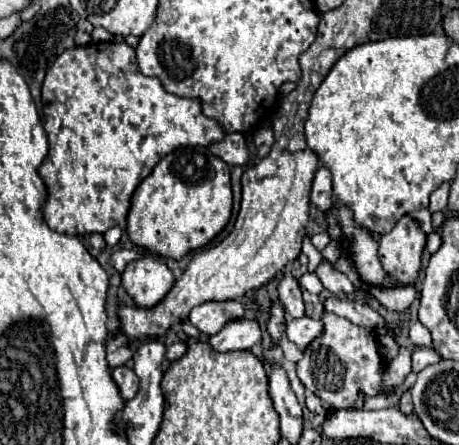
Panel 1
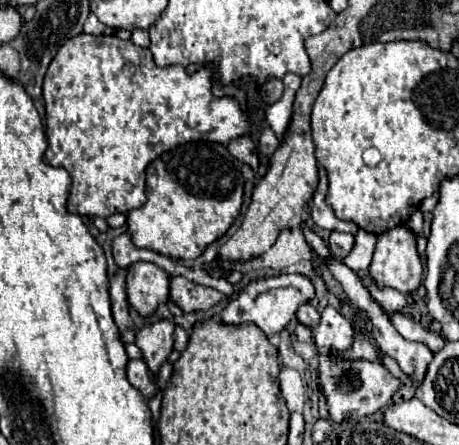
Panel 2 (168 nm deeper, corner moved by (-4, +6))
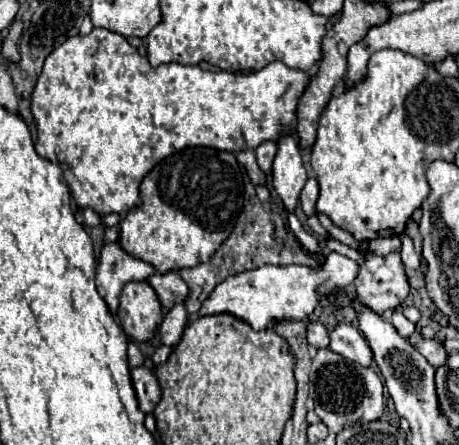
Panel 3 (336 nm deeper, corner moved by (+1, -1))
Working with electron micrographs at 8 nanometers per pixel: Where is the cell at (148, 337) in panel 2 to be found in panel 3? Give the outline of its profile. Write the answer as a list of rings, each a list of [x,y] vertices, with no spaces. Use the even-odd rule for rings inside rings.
[[[177,304],[165,318],[163,324],[159,326],[159,336],[161,344],[177,344],[181,340],[181,334],[187,324],[187,312],[183,304]]]

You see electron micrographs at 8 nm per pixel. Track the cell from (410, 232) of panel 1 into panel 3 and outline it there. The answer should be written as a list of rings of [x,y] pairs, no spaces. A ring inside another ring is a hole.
[[[375,252],[365,254],[365,262],[361,264],[353,286],[359,302],[377,314],[403,304],[409,294],[409,280],[399,252],[391,252],[387,256],[379,256]],[[379,270],[385,270],[385,274],[379,274]]]

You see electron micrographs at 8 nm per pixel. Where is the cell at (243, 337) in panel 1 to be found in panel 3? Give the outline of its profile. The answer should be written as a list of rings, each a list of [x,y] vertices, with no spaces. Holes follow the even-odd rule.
[[[331,252],[325,258],[325,264],[317,270],[307,266],[263,266],[257,270],[241,272],[237,276],[221,282],[211,296],[203,302],[199,316],[211,314],[231,314],[243,322],[247,322],[253,330],[267,330],[275,322],[295,322],[307,320],[313,312],[321,294],[329,294],[335,288],[349,286],[359,272],[359,264],[347,256]]]

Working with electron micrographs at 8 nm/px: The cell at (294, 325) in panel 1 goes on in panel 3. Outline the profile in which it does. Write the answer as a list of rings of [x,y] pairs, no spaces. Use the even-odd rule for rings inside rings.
[[[337,324],[333,330],[329,330],[329,350],[341,354],[343,358],[349,358],[361,366],[371,364],[371,348],[365,340],[365,336],[353,328],[351,324]]]

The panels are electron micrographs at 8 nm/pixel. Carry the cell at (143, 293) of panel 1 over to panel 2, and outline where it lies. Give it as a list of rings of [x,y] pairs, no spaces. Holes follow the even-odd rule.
[[[132,263],[126,275],[126,291],[130,305],[142,317],[150,317],[160,303],[168,301],[170,275],[154,263]]]

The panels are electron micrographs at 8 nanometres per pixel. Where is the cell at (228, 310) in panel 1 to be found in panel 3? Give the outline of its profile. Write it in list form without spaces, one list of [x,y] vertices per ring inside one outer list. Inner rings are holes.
[[[167,272],[167,274],[155,274],[147,278],[147,282],[153,286],[153,290],[159,296],[159,302],[171,310],[175,304],[183,304],[185,298],[191,294],[187,282],[177,274],[177,272]]]

